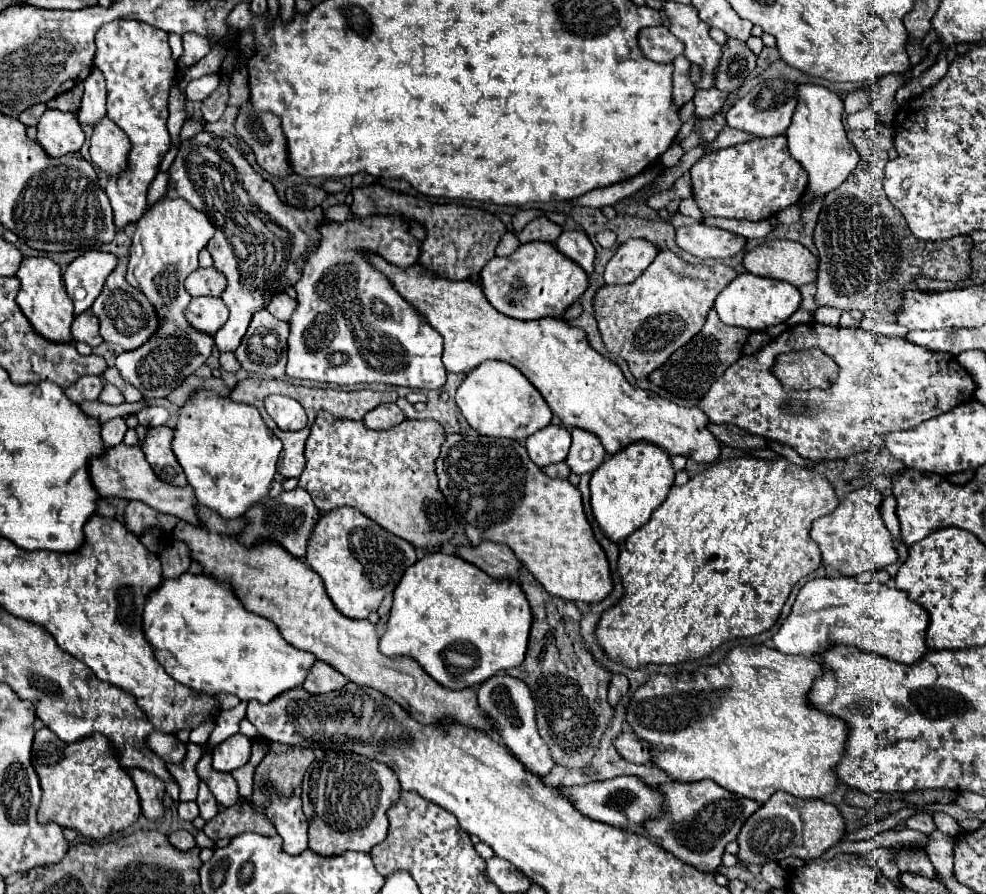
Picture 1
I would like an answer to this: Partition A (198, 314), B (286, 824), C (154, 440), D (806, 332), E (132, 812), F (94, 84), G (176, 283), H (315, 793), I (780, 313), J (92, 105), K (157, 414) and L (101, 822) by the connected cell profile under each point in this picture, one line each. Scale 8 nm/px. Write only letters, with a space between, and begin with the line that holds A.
A
B
C
D
E L
F J
G
H
I
K

